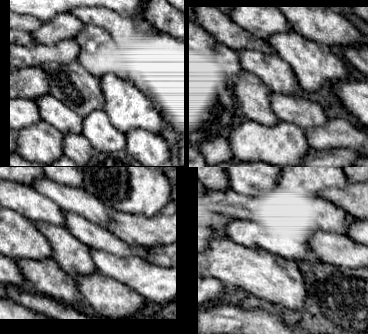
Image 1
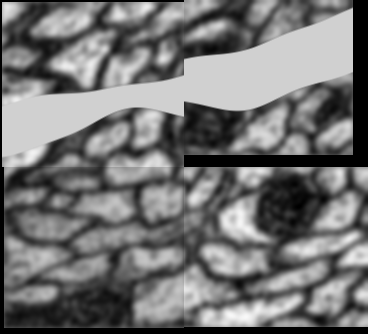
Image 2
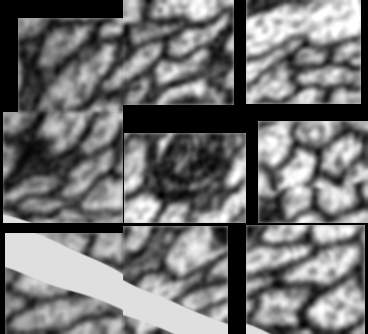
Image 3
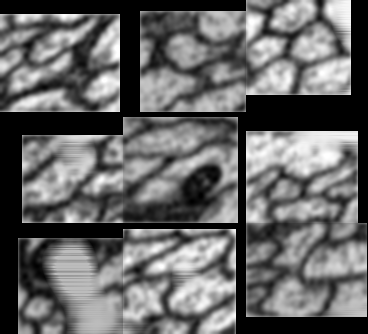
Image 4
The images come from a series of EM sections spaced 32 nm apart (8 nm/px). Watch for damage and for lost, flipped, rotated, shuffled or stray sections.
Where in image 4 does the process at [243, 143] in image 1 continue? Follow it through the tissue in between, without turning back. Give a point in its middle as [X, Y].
[355, 257]

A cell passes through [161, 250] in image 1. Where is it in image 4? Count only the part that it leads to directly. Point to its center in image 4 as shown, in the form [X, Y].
[229, 216]

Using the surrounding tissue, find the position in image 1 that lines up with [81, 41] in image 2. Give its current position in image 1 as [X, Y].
[313, 47]

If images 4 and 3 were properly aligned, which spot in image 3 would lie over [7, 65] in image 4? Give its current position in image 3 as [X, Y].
[144, 60]

